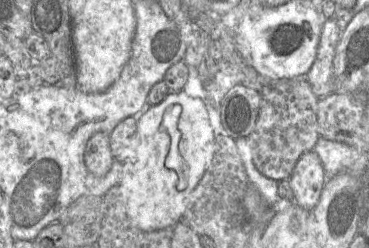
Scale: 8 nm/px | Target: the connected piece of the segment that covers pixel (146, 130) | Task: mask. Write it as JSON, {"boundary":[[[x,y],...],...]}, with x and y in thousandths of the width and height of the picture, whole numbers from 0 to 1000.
{"boundary":[[[496,363],[485,371],[458,371],[439,411],[423,423],[409,423],[404,440],[374,480],[374,536],[377,577],[358,621],[344,633],[331,657],[331,714],[322,734],[344,867],[352,879],[355,895],[388,931],[417,931],[442,919],[469,919],[488,887],[493,887],[512,790],[545,726],[583,605],[583,552],[577,520],[569,504],[558,419],[545,395],[518,391],[507,383]]]}

